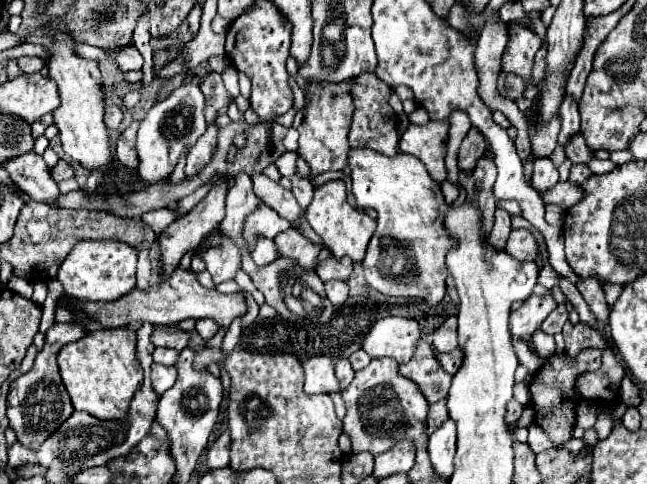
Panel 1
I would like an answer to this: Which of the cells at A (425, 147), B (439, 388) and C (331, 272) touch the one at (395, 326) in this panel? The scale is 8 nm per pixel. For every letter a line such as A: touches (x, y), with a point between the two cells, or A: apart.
A: apart
B: touches (412, 354)
C: apart

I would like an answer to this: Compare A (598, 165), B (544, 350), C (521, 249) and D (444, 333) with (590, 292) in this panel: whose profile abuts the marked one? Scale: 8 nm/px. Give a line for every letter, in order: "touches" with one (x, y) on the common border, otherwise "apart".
A: apart
B: apart
C: apart
D: apart

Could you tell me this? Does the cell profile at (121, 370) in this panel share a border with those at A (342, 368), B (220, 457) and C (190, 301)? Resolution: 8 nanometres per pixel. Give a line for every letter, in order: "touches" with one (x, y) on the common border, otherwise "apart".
A: apart
B: apart
C: touches (117, 327)

